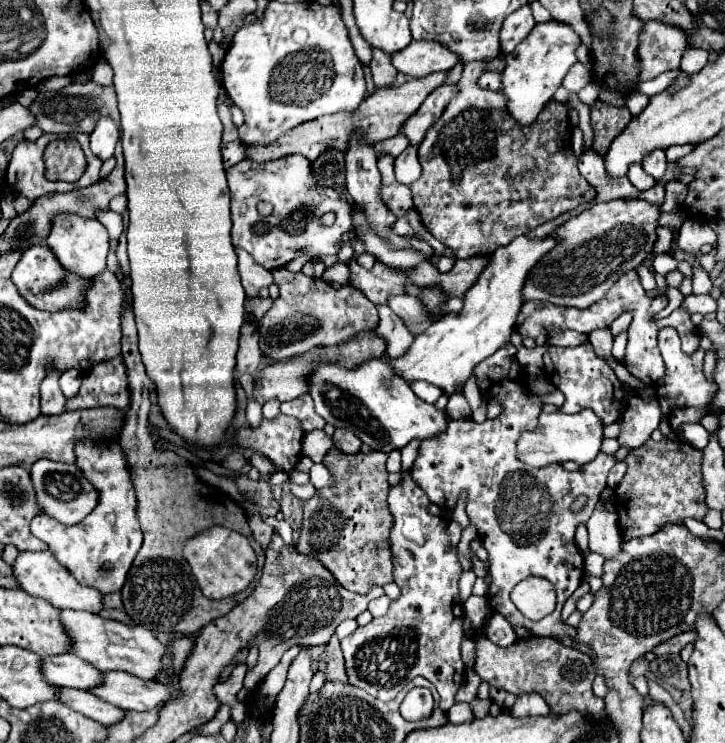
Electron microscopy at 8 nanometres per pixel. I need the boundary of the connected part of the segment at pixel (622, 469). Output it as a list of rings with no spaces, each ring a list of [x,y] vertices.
[[[621,461],[621,463],[615,463],[613,465],[613,469],[609,471],[609,479],[607,479],[607,485],[611,487],[611,489],[615,489],[619,483],[621,483],[621,479],[625,477],[625,473],[627,473],[627,465]]]

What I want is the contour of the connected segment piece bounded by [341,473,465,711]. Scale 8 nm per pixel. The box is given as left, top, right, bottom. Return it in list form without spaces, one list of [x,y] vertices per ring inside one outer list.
[[[403,473],[403,481],[389,489],[389,511],[393,515],[389,549],[393,555],[393,581],[399,585],[401,597],[391,603],[387,615],[373,619],[369,625],[345,637],[341,651],[345,655],[349,683],[369,695],[381,701],[393,701],[401,691],[399,683],[421,675],[439,691],[439,707],[449,711],[455,703],[457,689],[465,681],[465,667],[459,653],[465,637],[463,609],[459,609],[457,587],[461,575],[457,561],[461,527],[457,523],[445,523],[443,517],[429,515],[427,505],[425,491],[413,483],[409,473]]]

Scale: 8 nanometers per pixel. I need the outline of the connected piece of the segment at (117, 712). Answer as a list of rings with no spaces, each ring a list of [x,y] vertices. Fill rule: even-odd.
[[[65,687],[65,699],[61,699],[61,701],[67,703],[73,711],[79,711],[85,717],[89,717],[105,727],[111,727],[125,717],[125,711],[121,707],[115,707],[115,705],[103,701],[97,695],[91,695],[89,691],[77,691],[77,689]]]

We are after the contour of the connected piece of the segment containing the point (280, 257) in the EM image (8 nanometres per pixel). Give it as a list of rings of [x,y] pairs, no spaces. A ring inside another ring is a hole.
[[[287,155],[275,163],[249,163],[243,159],[241,163],[227,169],[227,181],[231,191],[233,245],[245,249],[255,259],[255,263],[265,269],[279,269],[295,259],[301,251],[309,249],[313,257],[337,255],[343,237],[353,231],[351,203],[335,189],[319,187],[311,169],[311,161],[303,155]],[[259,201],[271,201],[275,207],[275,211],[267,217],[267,223],[263,223],[263,217],[257,213]],[[329,211],[335,213],[335,223],[319,223],[319,217]]]

